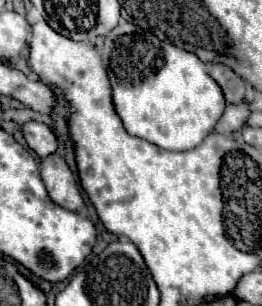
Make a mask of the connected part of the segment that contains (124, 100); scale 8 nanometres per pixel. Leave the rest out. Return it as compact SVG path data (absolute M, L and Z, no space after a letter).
M122 21L104 39L102 59L108 69L110 83L114 87L114 107L126 127L134 137L146 139L166 151L188 151L198 147L202 139L214 129L224 113L226 101L220 85L206 73L206 63L202 63L194 53L184 51L172 43L160 41L154 33L140 29L134 23Z

